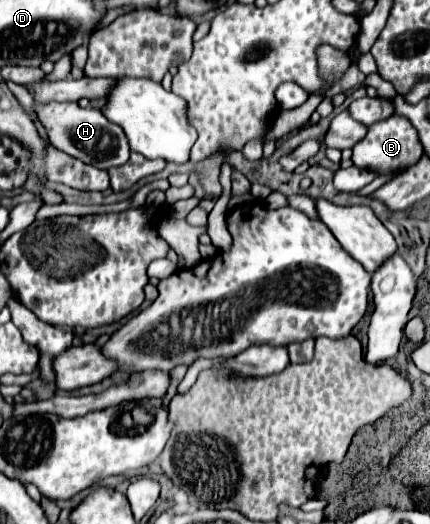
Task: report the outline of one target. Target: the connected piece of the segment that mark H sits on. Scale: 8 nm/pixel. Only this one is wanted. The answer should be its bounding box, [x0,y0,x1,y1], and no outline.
[36,102,130,170]

